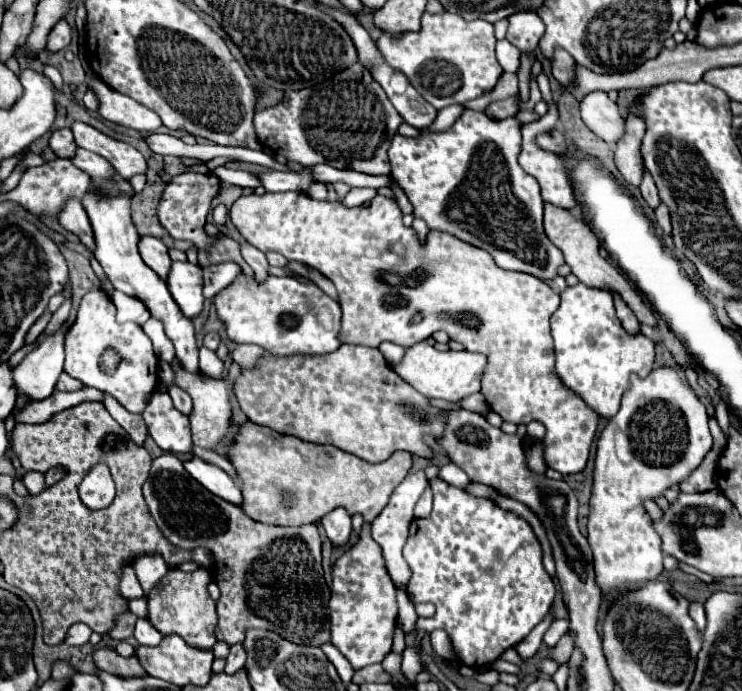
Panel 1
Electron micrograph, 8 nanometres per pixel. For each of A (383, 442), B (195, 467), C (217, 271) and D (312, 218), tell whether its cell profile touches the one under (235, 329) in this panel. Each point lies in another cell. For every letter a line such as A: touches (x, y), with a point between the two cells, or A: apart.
A: touches (301, 354)
B: apart
C: touches (224, 287)
D: touches (340, 322)

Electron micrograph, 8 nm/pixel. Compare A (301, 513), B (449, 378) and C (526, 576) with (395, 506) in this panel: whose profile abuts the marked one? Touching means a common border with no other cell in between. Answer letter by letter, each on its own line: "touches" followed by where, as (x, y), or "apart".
A: touches (389, 498)
B: apart
C: touches (404, 557)

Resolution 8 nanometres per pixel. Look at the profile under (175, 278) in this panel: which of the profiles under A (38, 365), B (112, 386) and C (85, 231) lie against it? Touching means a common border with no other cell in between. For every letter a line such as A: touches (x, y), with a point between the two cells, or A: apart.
A: apart
B: apart
C: apart

